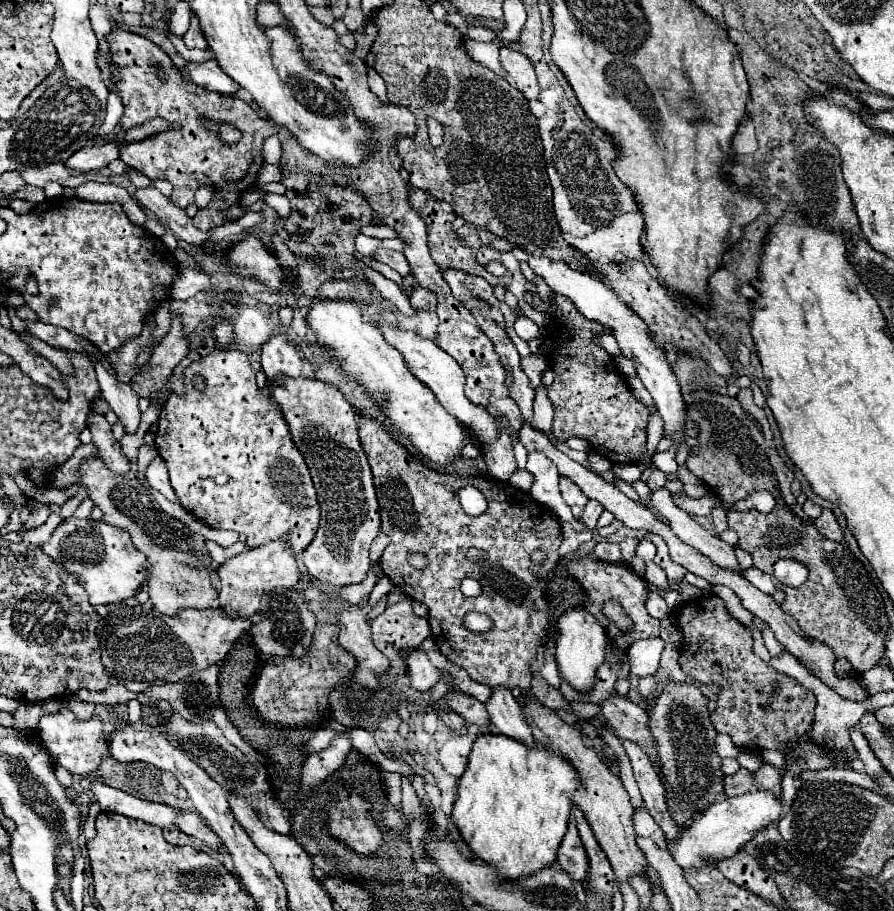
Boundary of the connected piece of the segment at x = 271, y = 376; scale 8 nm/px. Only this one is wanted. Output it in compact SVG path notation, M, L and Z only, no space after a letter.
M286 334L275 335L271 337L267 343L263 343L263 349L261 349L261 367L267 375L267 391L271 393L275 389L275 379L279 375L285 375L285 377L315 377L313 375L313 365L309 363L309 359L305 359L304 353L300 347L287 339Z

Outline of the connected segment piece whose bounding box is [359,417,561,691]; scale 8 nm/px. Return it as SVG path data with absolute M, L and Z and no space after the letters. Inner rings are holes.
M359 417L359 437L361 445L367 453L373 481L379 497L379 511L381 511L381 531L385 531L391 537L391 543L385 547L381 557L381 567L385 575L399 587L405 589L407 597L413 597L427 605L429 609L429 625L435 643L439 645L441 653L447 655L455 665L467 669L467 673L489 687L509 687L509 689L521 689L529 687L531 683L531 671L529 663L537 655L537 647L543 637L551 629L549 617L551 617L551 599L545 595L545 583L541 577L547 577L551 569L557 565L557 549L561 543L561 531L559 521L553 515L549 507L543 507L537 503L529 493L515 491L509 483L479 483L473 475L459 479L455 475L443 475L429 467L425 467L421 461L413 459L395 439L389 437L389 433L383 429L381 423ZM465 485L477 487L489 503L489 513L483 513L479 517L469 517L461 503L459 503L459 489ZM469 547L479 547L487 551L487 563L469 563L465 559L465 553ZM543 551L547 559L543 563L533 563L531 553ZM411 553L423 553L427 557L425 569L415 569L409 565ZM465 577L477 579L483 583L483 595L479 597L463 597L461 593L461 581ZM477 611L491 617L493 627L485 633L473 633L463 625L463 619L467 613Z

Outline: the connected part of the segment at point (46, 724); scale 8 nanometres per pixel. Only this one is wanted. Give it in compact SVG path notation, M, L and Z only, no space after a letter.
M63 707L57 713L43 715L35 733L41 739L41 745L51 755L51 759L57 761L57 765L65 767L73 775L89 775L99 769L99 765L105 757L109 757L109 743L103 733L103 723L97 715L93 715L87 721L77 721L75 713L67 707Z

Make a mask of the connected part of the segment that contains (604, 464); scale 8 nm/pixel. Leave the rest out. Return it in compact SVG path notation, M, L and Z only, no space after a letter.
M595 451L587 453L587 461L589 461L589 467L591 467L593 471L597 471L597 473L605 473L605 471L611 469L611 463L609 463L603 455L599 455L599 453L595 453Z

